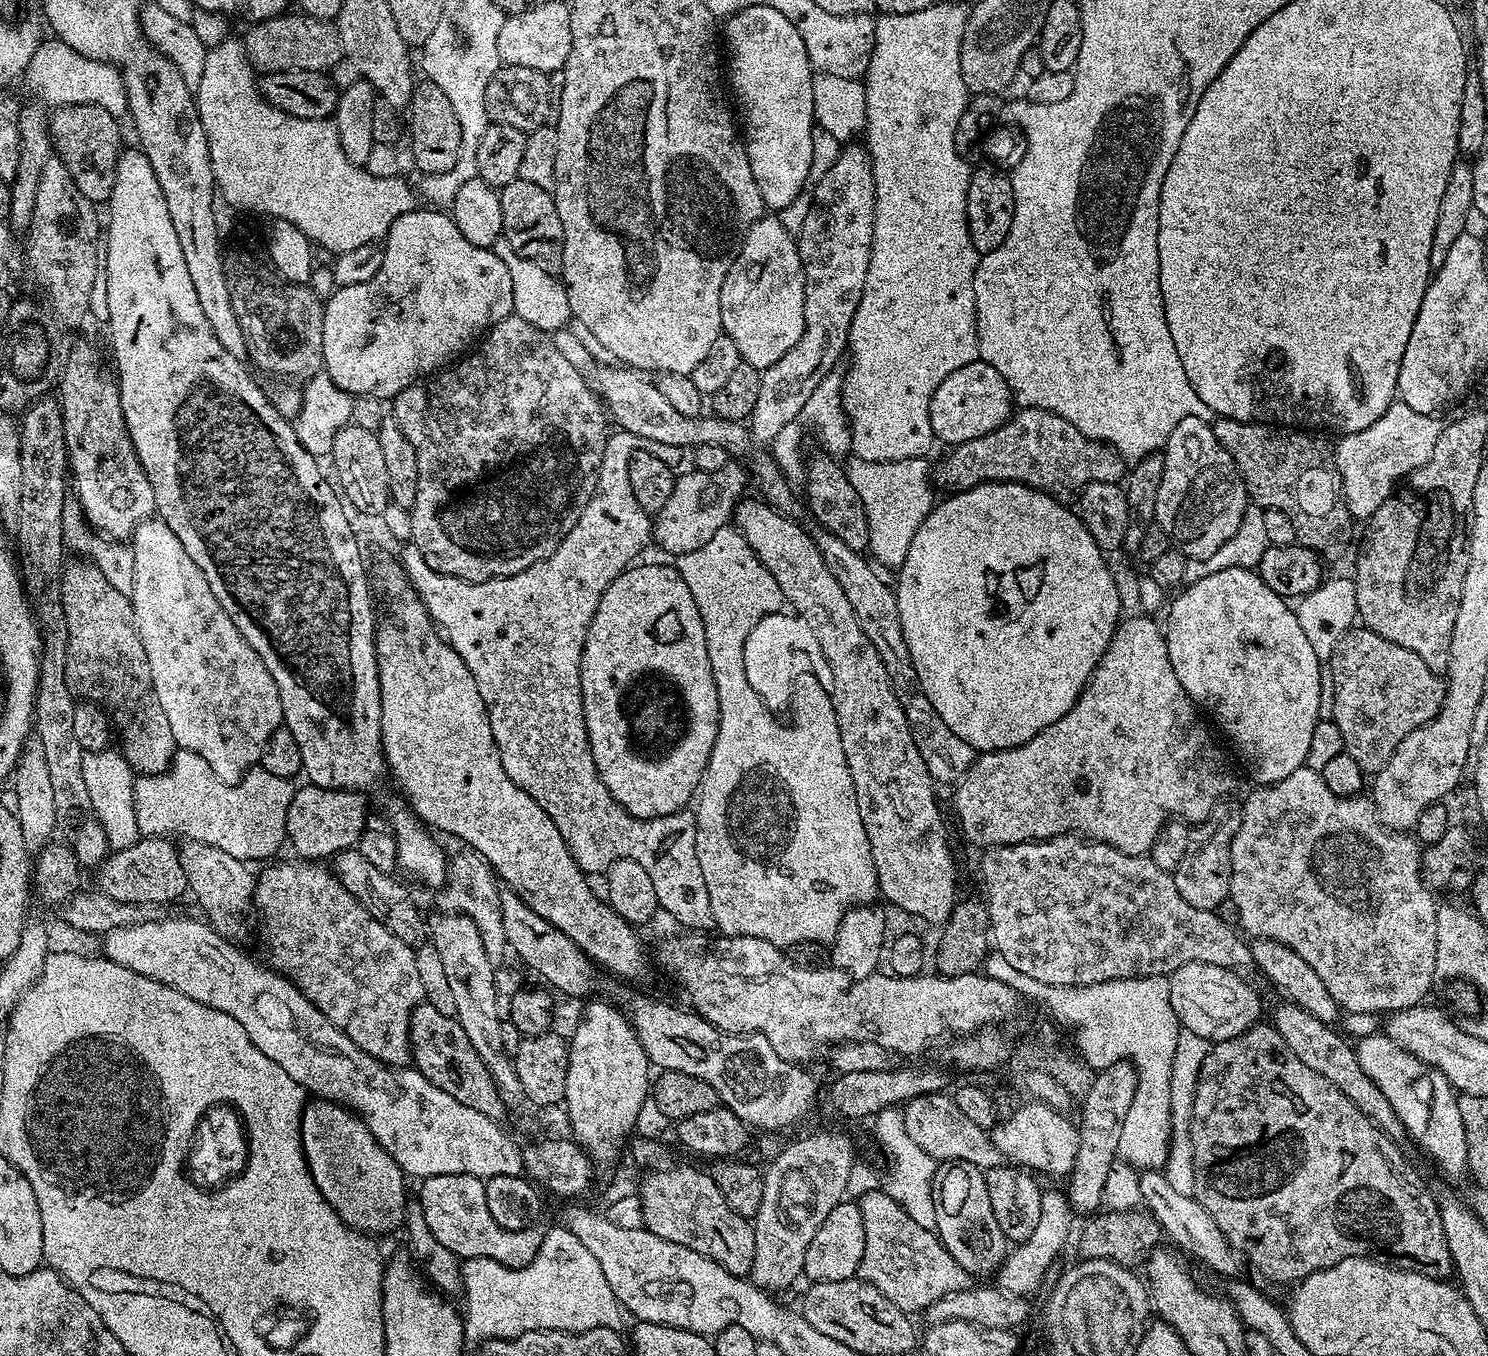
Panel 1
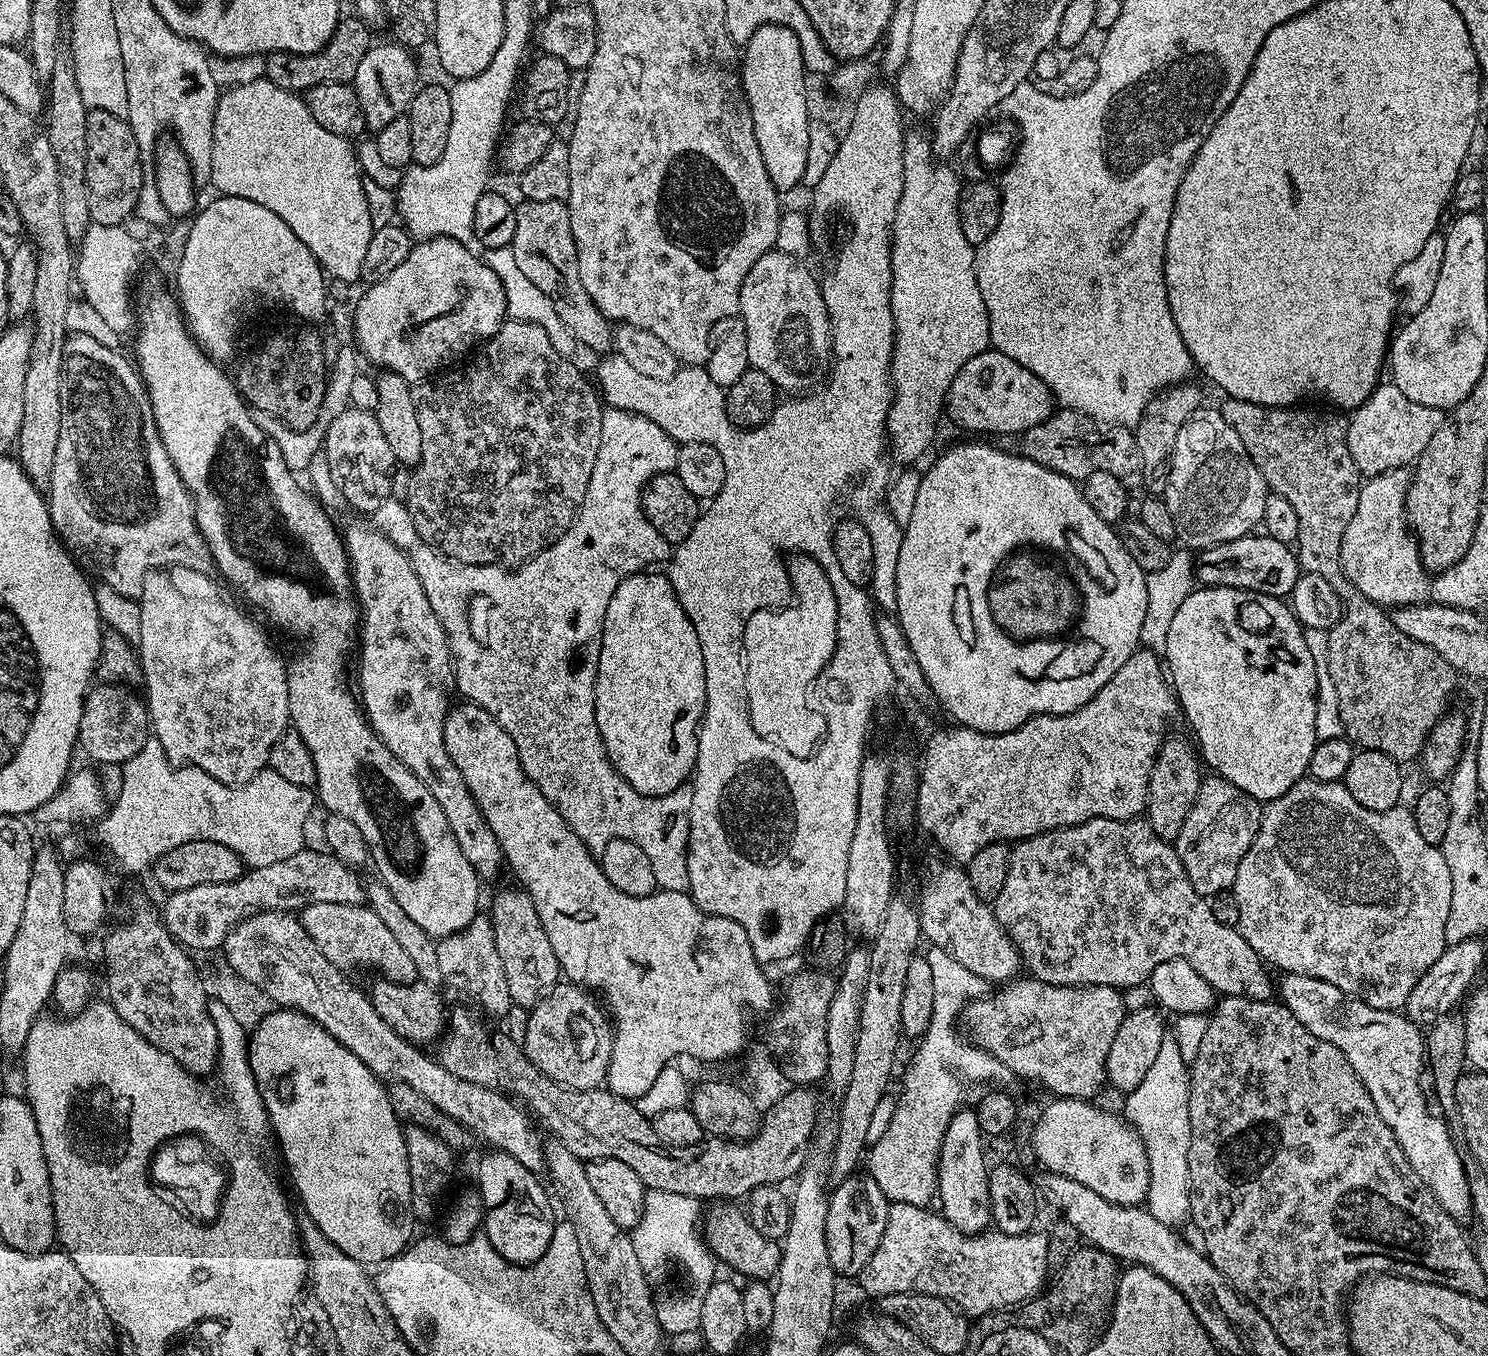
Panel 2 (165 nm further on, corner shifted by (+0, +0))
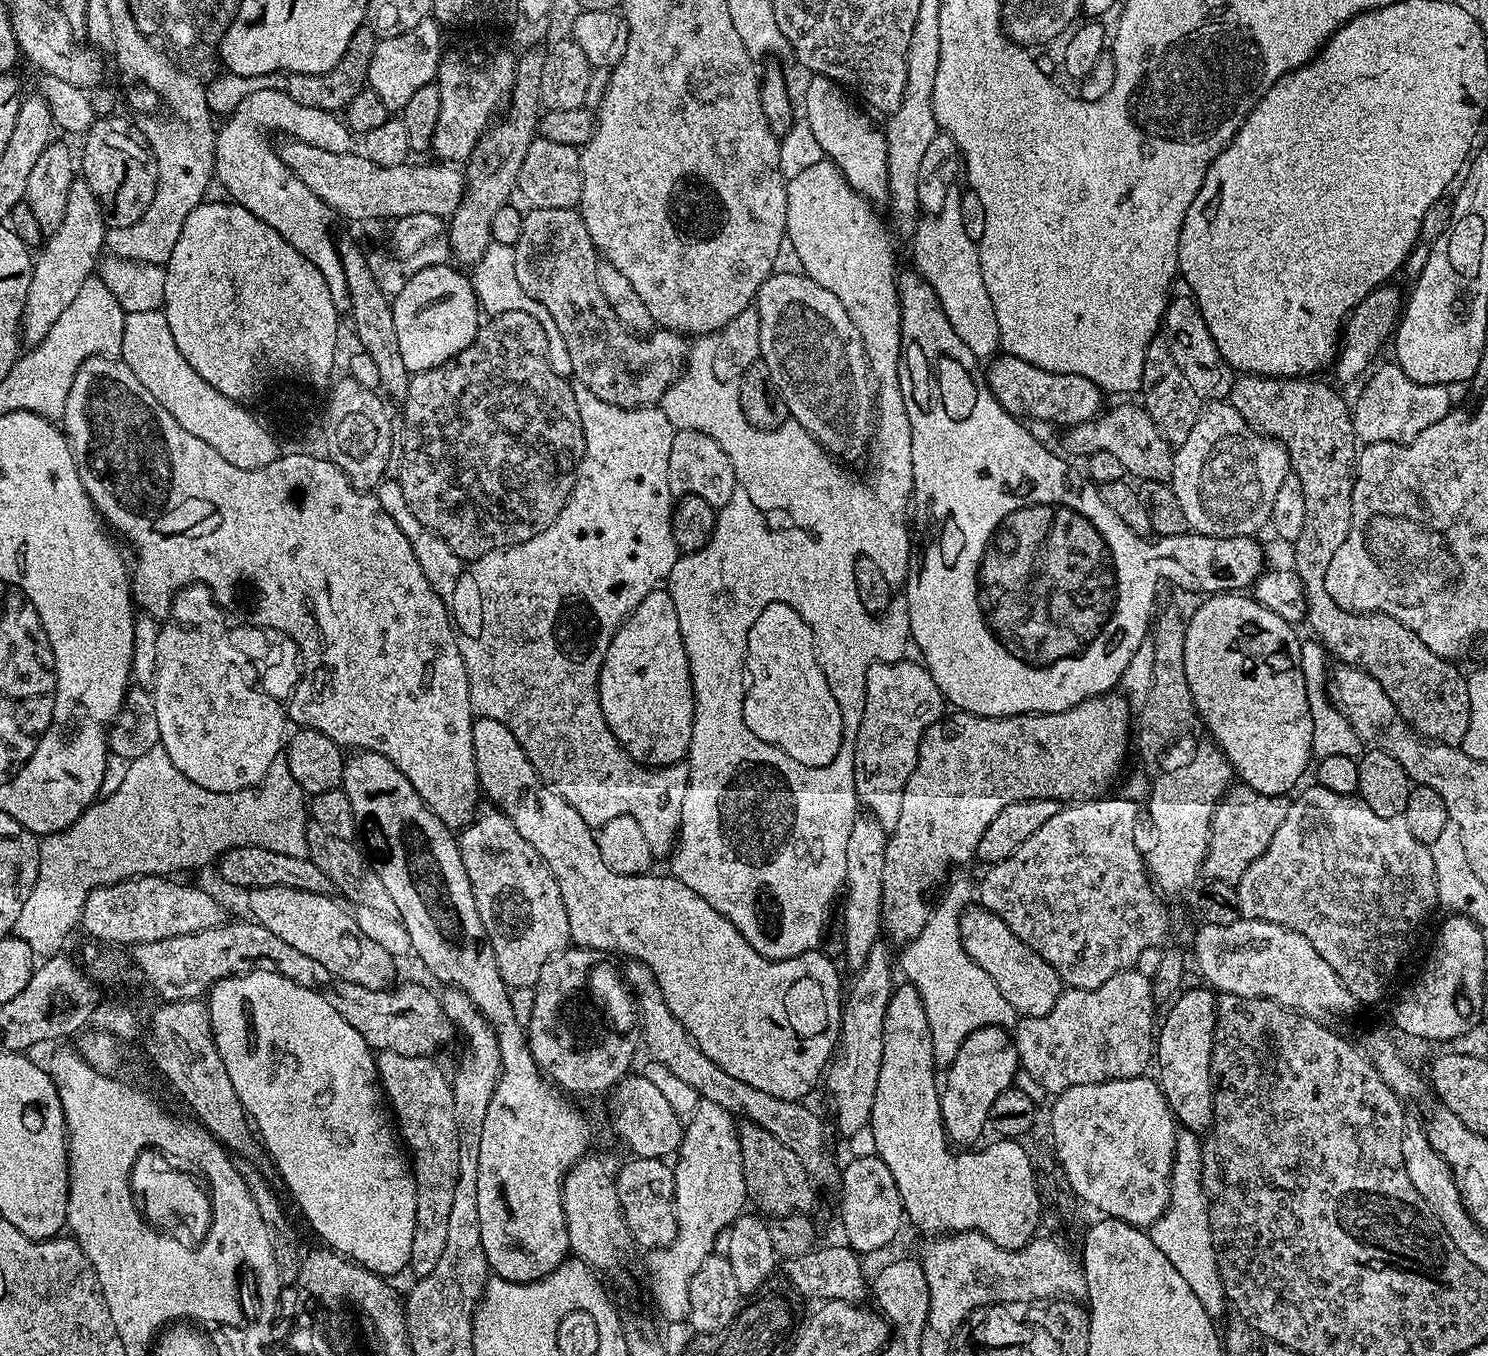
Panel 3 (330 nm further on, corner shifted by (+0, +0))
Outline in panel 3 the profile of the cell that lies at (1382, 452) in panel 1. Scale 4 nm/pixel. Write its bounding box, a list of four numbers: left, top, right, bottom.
[1351,362,1453,445]

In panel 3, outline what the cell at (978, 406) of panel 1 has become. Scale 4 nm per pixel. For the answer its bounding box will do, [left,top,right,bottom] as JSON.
[986,354,1102,426]

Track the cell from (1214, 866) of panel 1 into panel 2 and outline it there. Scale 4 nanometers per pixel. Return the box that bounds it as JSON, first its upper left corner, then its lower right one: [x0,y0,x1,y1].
[1174,774,1261,898]

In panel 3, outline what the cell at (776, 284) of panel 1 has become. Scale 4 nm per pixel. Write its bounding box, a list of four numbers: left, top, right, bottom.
[754,271,876,462]

